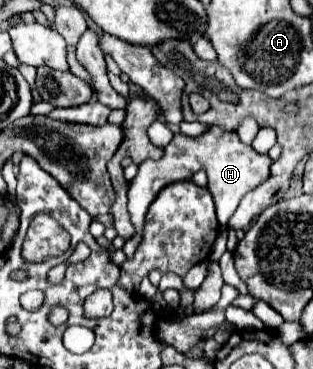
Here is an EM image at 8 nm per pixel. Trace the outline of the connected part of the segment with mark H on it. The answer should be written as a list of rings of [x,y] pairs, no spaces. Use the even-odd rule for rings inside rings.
[[[210,125],[208,131],[204,131],[198,137],[188,137],[184,133],[174,135],[174,139],[164,147],[164,155],[160,159],[146,159],[144,163],[140,163],[138,175],[130,181],[128,213],[132,217],[134,227],[136,227],[136,235],[124,243],[122,251],[126,253],[126,257],[130,257],[134,253],[134,249],[140,243],[144,215],[146,215],[150,203],[154,201],[154,197],[158,195],[158,191],[162,187],[166,187],[168,183],[174,183],[174,181],[180,181],[180,179],[190,179],[190,175],[194,171],[200,171],[200,169],[206,171],[208,189],[210,189],[210,193],[214,197],[214,203],[216,203],[218,223],[222,227],[226,227],[226,223],[234,215],[240,199],[248,191],[256,189],[258,185],[262,185],[270,177],[272,163],[274,161],[266,153],[256,153],[250,145],[244,145],[234,131],[226,131],[220,125]]]

